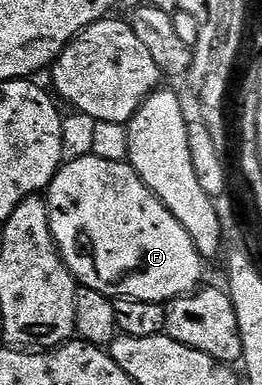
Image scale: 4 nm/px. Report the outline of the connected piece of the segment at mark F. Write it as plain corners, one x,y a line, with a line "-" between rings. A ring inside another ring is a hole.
91,153
84,158
65,161
47,188
46,201
50,216
50,232
54,236
56,247
66,264
66,268
76,278
80,286
94,288
94,292
102,292
113,300
133,298
134,300
150,300
151,302
167,304
173,298
181,298
183,294
191,294
201,285
200,277
204,274
205,259
198,252
194,240
190,240
190,234
186,232
186,228
182,228
182,224
178,220
174,220
174,216
168,211
166,204
162,204
162,200
158,200
158,196
154,192
150,192
150,188
140,179
138,172
128,162
102,160

